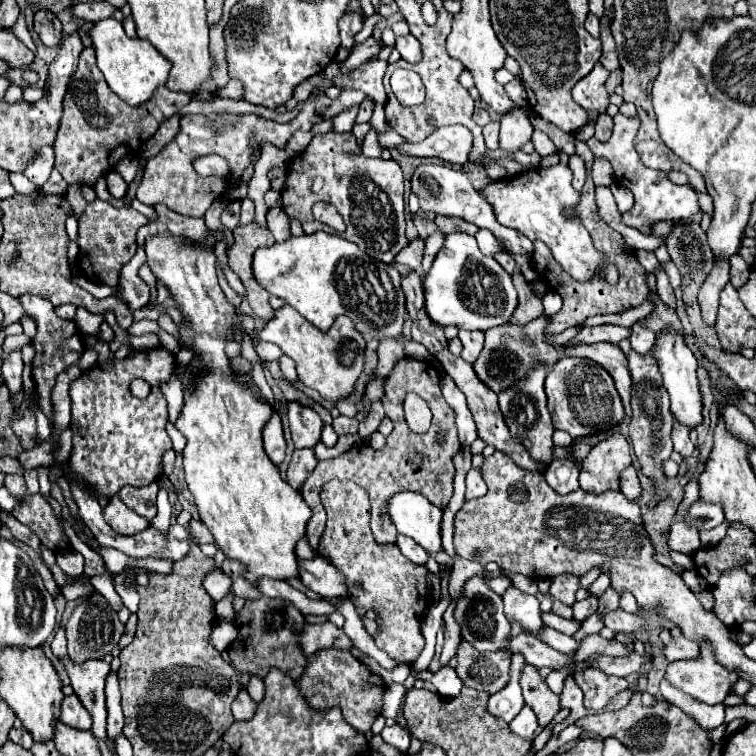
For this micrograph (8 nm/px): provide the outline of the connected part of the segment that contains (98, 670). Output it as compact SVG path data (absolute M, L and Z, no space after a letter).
M66 660L64 662L68 676L70 676L70 684L74 688L74 694L80 698L80 702L84 704L84 708L90 712L92 716L92 732L96 738L104 740L106 738L106 704L104 704L104 680L110 672L110 664L104 660L86 660L84 664L76 664L74 660Z

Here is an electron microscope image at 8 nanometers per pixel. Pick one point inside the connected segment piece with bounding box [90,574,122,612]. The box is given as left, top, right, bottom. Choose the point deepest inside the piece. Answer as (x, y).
(103, 583)

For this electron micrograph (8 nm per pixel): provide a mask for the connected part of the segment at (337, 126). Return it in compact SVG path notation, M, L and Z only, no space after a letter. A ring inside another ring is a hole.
M352 106L344 112L340 112L336 118L334 118L334 130L336 132L350 132L354 122L356 122L356 116L358 116L358 106Z

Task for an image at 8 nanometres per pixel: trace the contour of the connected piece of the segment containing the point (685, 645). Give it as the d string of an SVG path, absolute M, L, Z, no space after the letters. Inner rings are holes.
M686 636L672 638L670 644L662 646L662 656L666 656L668 662L676 662L676 660L692 660L698 652L700 652L698 644L692 642L692 640L688 640Z

